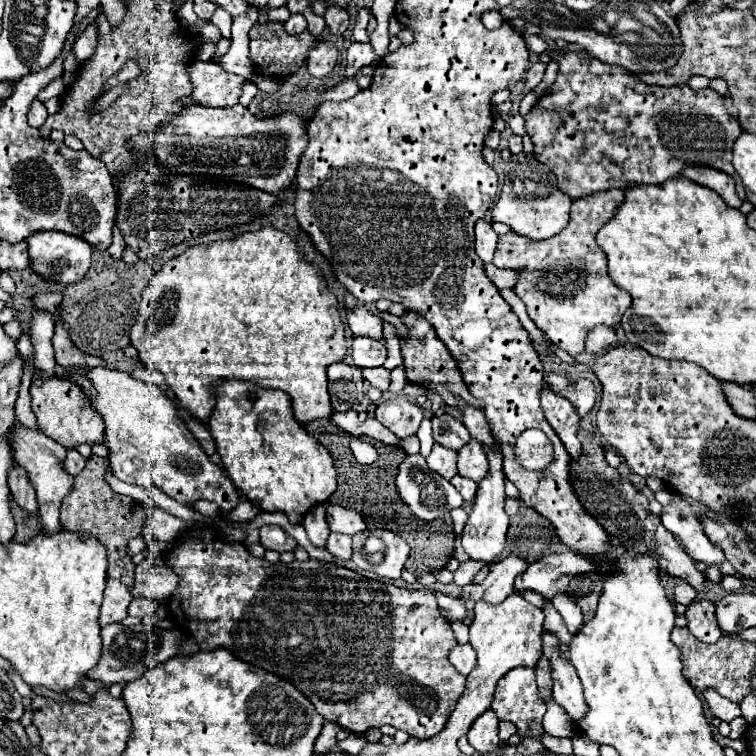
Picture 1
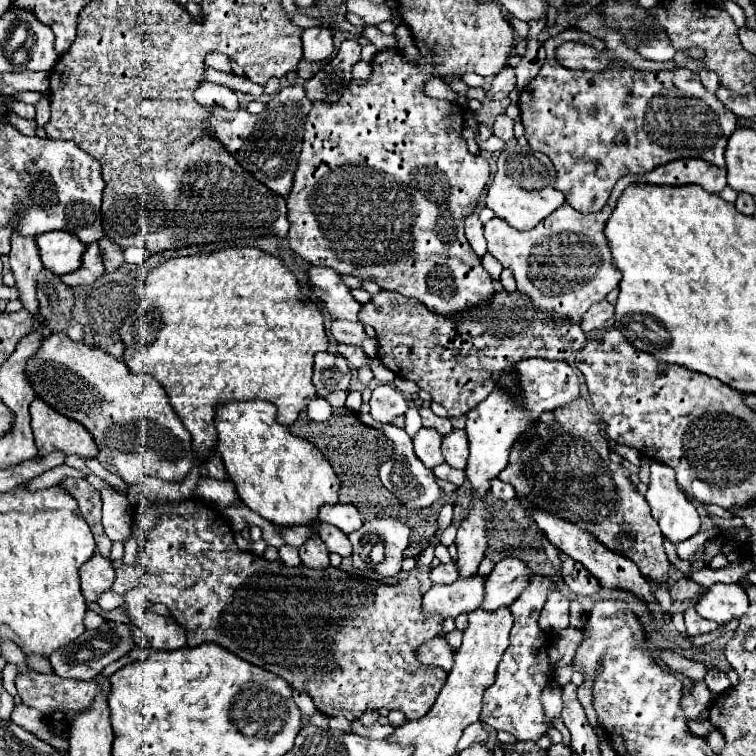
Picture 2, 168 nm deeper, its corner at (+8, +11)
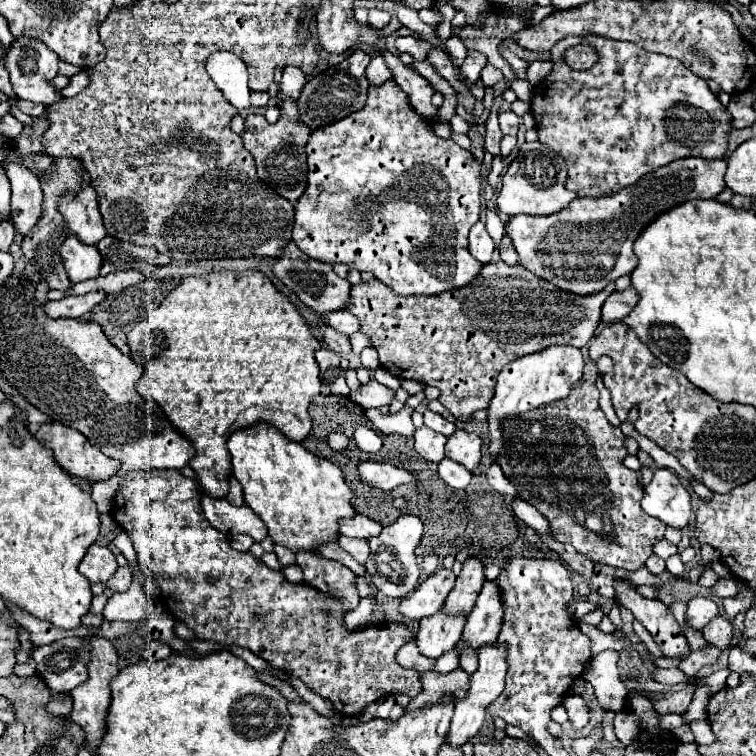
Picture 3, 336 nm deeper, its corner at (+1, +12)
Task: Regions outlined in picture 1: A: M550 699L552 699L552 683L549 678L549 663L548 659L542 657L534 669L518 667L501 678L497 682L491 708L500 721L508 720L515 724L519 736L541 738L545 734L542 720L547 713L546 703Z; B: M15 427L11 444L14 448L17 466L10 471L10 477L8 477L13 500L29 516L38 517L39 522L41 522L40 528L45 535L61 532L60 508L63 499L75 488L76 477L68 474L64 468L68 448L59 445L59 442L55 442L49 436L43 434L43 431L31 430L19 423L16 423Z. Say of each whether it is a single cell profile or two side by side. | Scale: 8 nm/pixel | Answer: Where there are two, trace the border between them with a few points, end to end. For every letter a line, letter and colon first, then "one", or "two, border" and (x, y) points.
A: two, border (534, 669), (533, 673), (539, 696), (546, 702)
B: two, border (17, 466), (19, 465), (26, 472), (35, 492), (38, 516)

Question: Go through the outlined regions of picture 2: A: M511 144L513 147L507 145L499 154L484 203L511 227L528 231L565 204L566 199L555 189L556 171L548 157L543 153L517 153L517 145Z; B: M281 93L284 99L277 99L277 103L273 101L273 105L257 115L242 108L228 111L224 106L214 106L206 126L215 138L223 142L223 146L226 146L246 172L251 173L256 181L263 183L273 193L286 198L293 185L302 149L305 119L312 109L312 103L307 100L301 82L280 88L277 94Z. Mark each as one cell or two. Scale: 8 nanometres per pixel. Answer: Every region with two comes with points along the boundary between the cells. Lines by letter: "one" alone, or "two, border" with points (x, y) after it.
A: one
B: one

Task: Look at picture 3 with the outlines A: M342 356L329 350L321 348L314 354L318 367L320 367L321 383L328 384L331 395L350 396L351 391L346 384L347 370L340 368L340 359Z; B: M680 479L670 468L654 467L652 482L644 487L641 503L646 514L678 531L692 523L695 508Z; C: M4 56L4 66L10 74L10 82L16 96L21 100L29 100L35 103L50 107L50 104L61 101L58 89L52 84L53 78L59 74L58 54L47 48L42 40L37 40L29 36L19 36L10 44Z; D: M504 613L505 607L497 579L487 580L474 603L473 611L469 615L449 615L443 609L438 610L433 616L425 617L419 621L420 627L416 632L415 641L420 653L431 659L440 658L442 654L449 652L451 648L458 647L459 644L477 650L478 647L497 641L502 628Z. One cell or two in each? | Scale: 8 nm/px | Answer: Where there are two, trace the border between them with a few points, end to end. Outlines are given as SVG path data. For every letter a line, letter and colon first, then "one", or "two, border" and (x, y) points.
A: one
B: one
C: one
D: two, border (467, 615), (462, 633), (458, 639), (459, 643)

